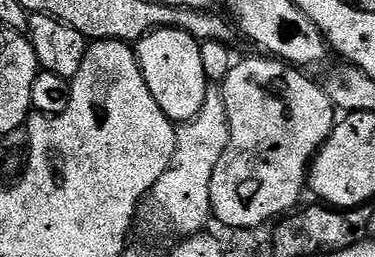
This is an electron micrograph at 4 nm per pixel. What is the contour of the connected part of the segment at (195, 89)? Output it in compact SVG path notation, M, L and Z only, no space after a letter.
M177 28L154 30L135 45L140 69L146 78L146 86L150 86L150 94L154 94L154 102L158 102L158 106L162 106L162 114L177 125L193 120L198 110L202 110L202 102L206 102L210 81L206 78L206 70L202 70L200 45L201 41Z

